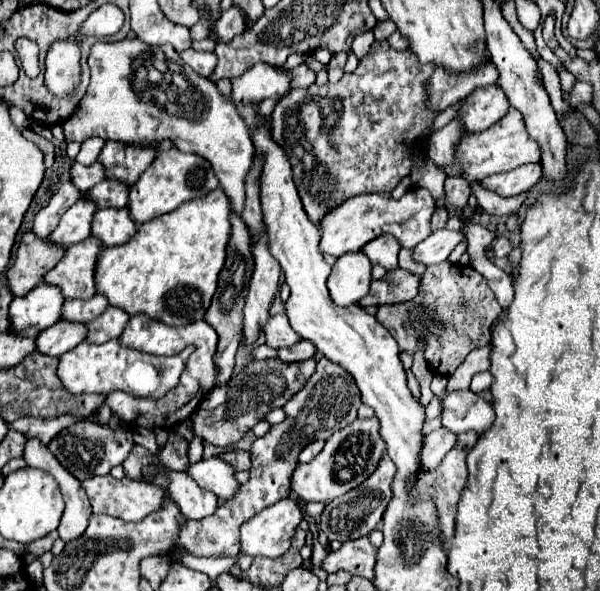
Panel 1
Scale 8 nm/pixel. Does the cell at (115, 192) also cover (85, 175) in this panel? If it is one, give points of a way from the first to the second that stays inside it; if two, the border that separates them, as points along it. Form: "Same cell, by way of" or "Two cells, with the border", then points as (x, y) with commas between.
Two cells, with the border (85, 194), (89, 190), (91, 190), (91, 188), (94, 188), (96, 185), (99, 185), (99, 182), (106, 180), (106, 178)

